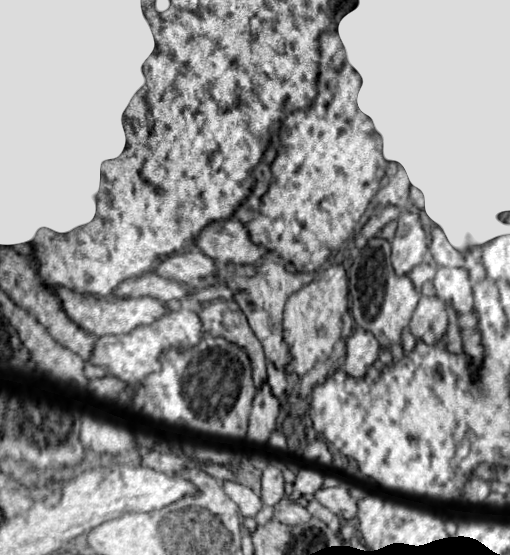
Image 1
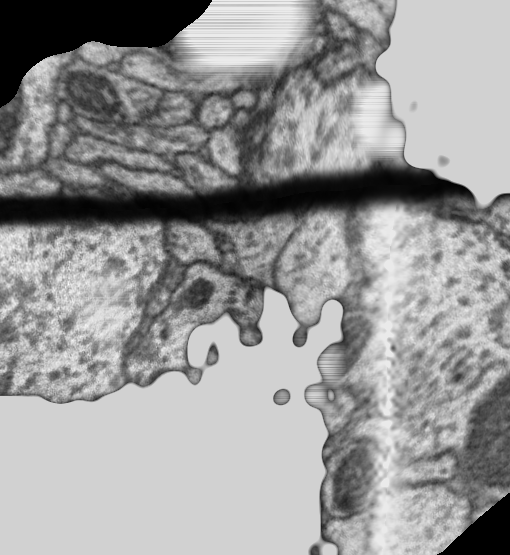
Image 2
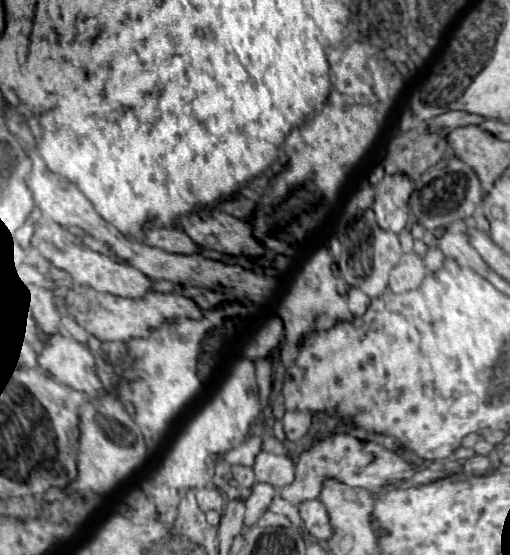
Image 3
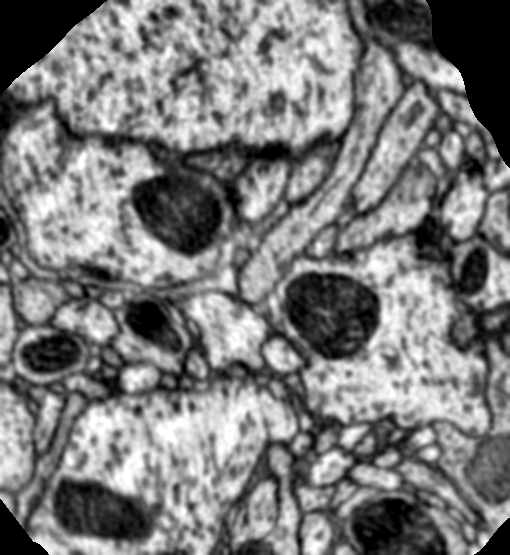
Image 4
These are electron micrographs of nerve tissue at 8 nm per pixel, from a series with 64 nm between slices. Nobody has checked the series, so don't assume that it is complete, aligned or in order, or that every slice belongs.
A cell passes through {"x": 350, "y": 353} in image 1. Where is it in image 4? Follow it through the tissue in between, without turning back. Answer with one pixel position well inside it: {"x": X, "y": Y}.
{"x": 196, "y": 366}

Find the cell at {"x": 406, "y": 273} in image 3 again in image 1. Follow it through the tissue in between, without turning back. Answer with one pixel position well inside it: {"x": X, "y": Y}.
{"x": 429, "y": 321}

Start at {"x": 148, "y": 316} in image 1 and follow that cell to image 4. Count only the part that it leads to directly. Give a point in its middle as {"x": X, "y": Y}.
{"x": 401, "y": 138}

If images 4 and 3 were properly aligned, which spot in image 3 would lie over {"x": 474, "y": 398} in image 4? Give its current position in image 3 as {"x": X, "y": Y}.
{"x": 152, "y": 498}

